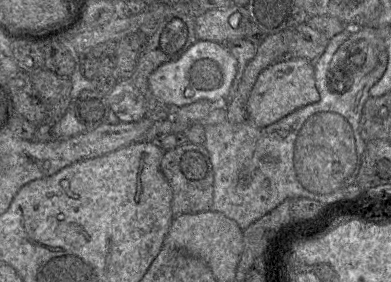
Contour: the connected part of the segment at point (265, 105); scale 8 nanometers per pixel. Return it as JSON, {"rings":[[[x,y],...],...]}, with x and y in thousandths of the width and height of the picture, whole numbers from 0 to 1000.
{"rings":[[[729,202],[662,262],[632,358],[632,426],[657,450],[678,450],[816,351],[803,220],[780,206]]]}

